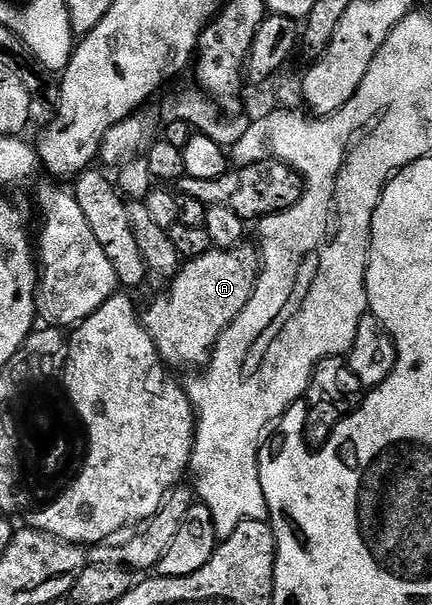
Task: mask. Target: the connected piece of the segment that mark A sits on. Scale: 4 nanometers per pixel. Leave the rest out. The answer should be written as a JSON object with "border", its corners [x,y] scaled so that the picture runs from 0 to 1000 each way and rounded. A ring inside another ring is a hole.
{"border":[[[551,405],[537,412],[486,412],[461,425],[435,430],[419,450],[400,460],[391,481],[373,488],[345,509],[331,514],[336,547],[354,559],[363,582],[394,608],[458,607],[472,608],[484,598],[507,557],[563,517],[572,498],[581,498],[586,479],[595,474],[600,453],[600,415],[593,407]]]}

